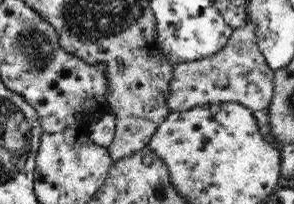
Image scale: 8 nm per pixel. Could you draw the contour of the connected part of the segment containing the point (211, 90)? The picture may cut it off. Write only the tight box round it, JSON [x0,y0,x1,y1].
[166,17,274,113]

